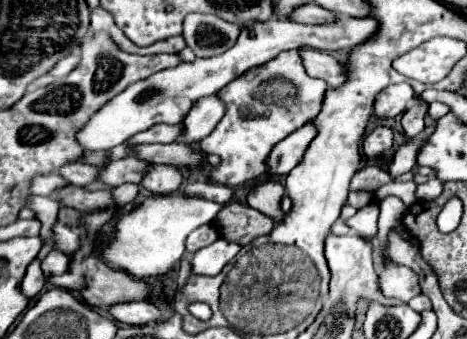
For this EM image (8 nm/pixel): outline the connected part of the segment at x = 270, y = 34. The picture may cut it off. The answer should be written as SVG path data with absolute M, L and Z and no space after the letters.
M370 16L340 18L340 22L316 24L316 26L306 26L306 24L296 24L290 20L276 20L276 18L270 18L268 22L254 22L252 26L242 28L234 48L230 48L226 54L212 56L212 58L196 58L196 62L192 64L184 62L176 68L160 70L148 76L146 80L134 82L132 86L128 86L128 90L112 98L112 102L108 102L104 110L100 110L100 114L96 114L96 118L92 118L88 126L84 126L84 130L80 130L78 134L80 144L92 152L110 150L112 146L118 146L120 142L130 138L132 134L142 132L148 126L154 126L158 122L168 122L168 124L182 122L196 98L222 90L228 82L236 80L246 70L276 58L284 50L308 48L308 46L314 50L326 50L326 52L342 50L342 48L350 50L370 40L378 32L378 26L380 26L378 20Z

